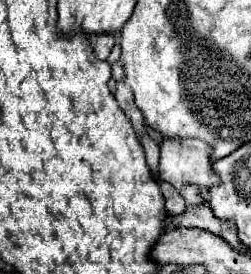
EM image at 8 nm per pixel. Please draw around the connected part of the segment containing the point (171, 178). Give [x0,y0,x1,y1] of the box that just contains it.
[156,137,220,193]

